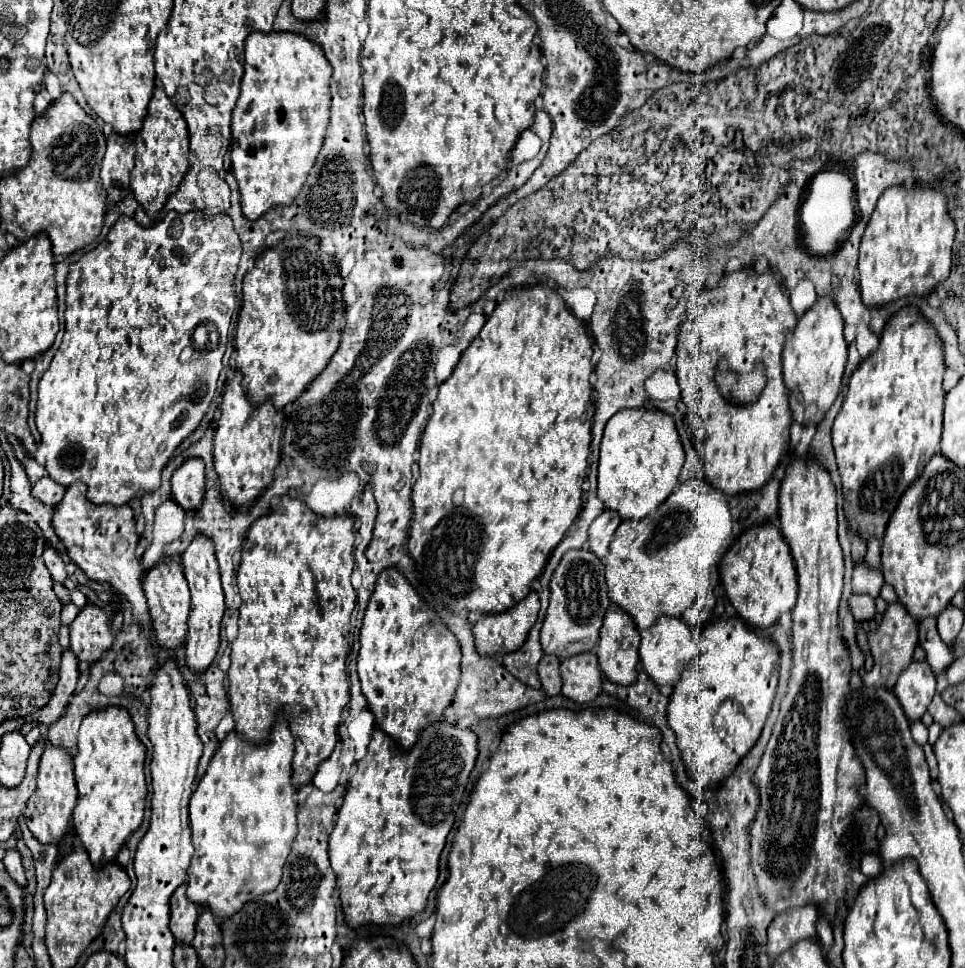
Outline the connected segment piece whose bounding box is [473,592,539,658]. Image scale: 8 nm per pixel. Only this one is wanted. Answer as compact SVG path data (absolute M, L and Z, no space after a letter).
M531 592L525 600L501 614L485 614L473 626L479 656L511 654L527 640L539 612L539 596Z

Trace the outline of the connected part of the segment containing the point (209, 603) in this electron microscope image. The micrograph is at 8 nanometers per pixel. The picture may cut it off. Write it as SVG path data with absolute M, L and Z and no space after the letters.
M197 536L191 546L185 550L181 556L183 568L185 568L185 578L189 582L191 590L191 610L189 610L189 632L185 638L185 664L193 674L201 674L209 668L213 662L217 648L219 648L219 624L225 612L225 598L223 598L223 588L221 588L221 578L219 578L219 568L215 560L215 548L209 538Z

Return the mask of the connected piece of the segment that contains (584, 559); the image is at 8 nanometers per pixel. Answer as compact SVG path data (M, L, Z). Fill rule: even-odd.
M571 550L559 562L551 578L551 598L541 626L541 648L545 654L555 654L565 660L575 654L591 652L597 646L599 630L609 608L609 596L603 576L603 562L589 550Z

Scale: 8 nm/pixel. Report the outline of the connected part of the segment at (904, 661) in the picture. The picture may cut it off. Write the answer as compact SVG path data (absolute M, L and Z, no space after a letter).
M895 602L895 604L887 606L887 612L885 612L879 628L875 632L869 632L869 644L871 644L875 666L871 672L867 672L863 676L863 682L867 686L893 690L901 672L913 662L913 652L917 646L917 626L919 626L919 622L903 608L903 604Z

